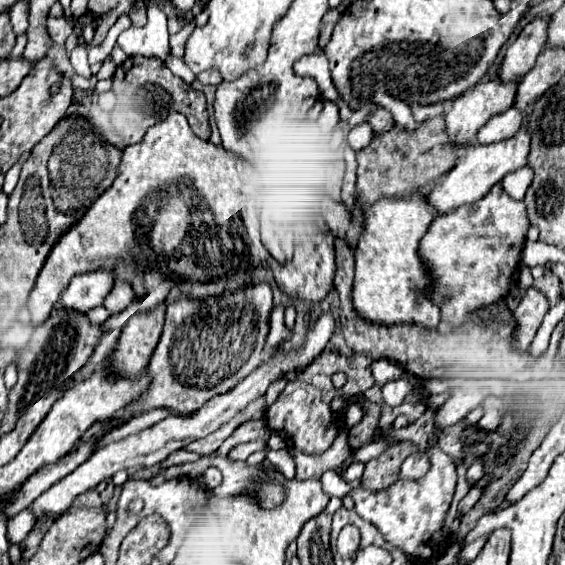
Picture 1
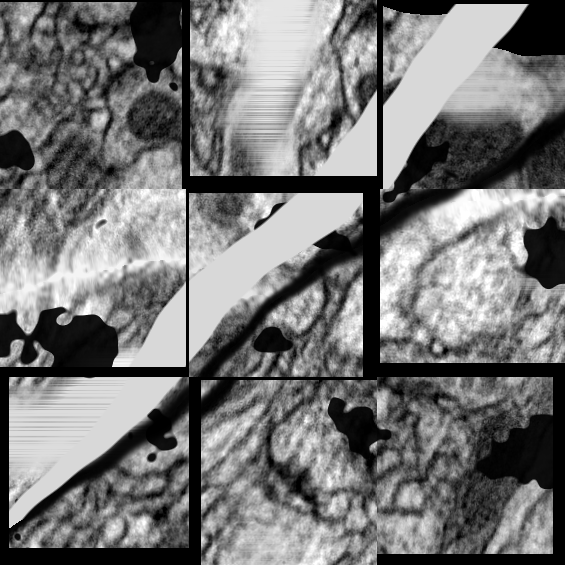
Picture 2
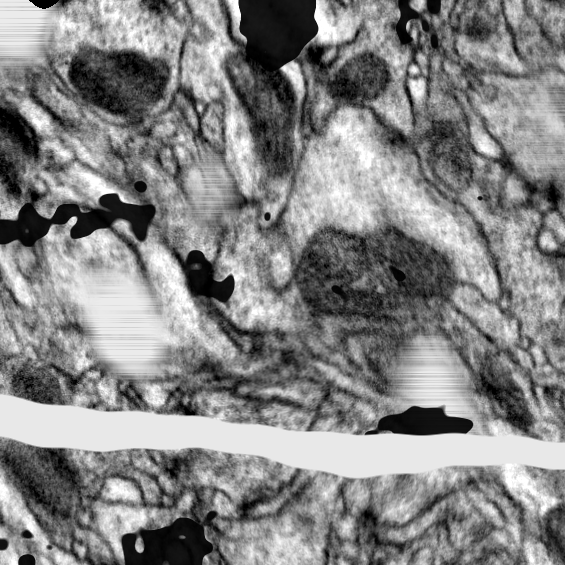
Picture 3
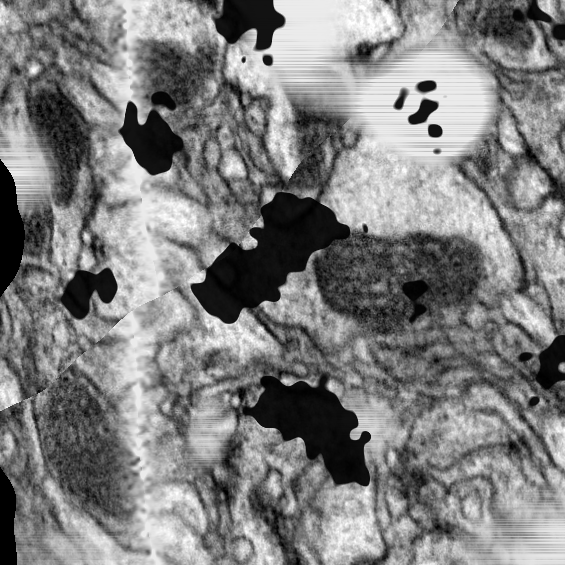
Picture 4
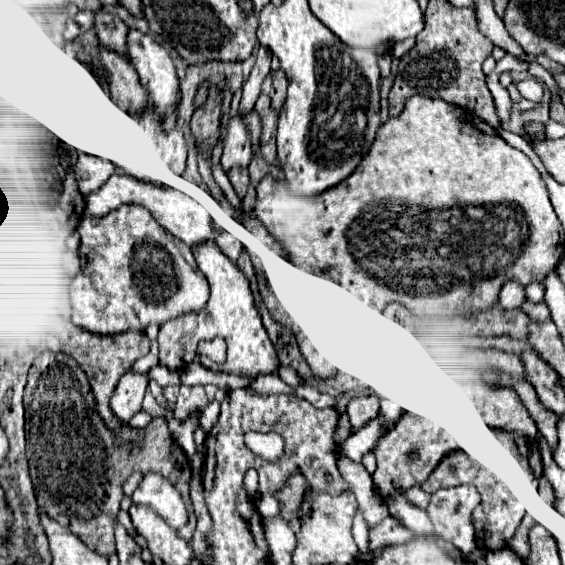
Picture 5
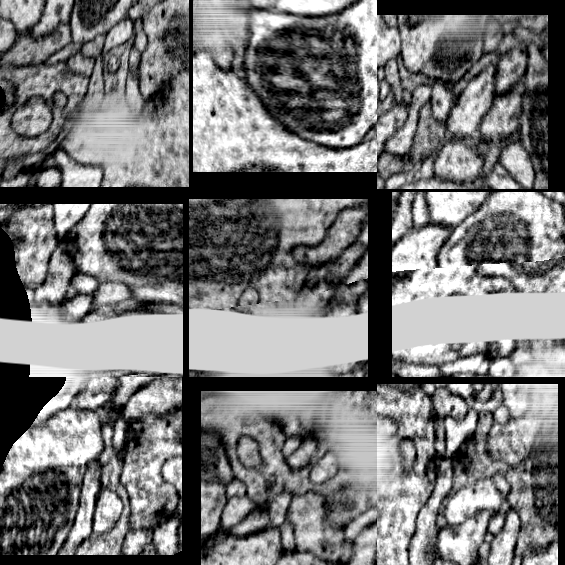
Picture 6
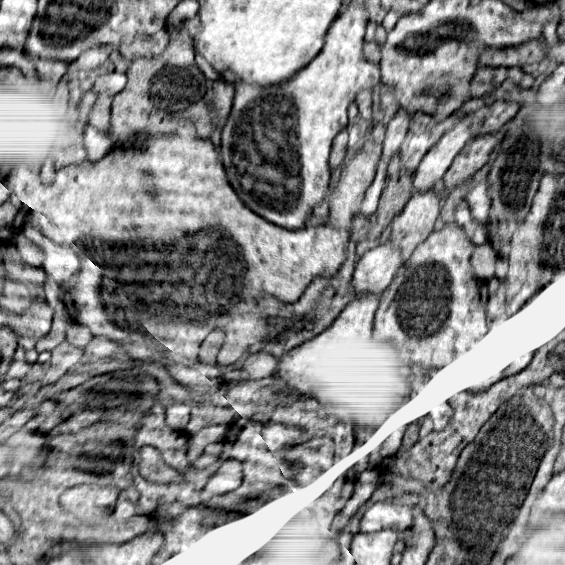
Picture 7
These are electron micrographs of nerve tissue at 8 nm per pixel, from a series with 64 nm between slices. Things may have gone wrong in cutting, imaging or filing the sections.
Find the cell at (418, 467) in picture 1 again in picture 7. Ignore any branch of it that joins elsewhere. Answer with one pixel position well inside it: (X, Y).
(382, 516)

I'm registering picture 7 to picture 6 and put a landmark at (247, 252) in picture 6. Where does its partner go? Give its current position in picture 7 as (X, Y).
(215, 293)

